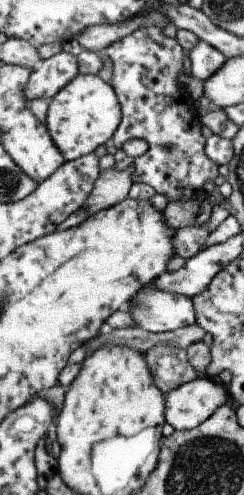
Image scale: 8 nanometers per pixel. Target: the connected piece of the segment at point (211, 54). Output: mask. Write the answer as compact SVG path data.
M203 39L196 40L188 57L189 75L203 81L226 61L215 47L209 46Z

